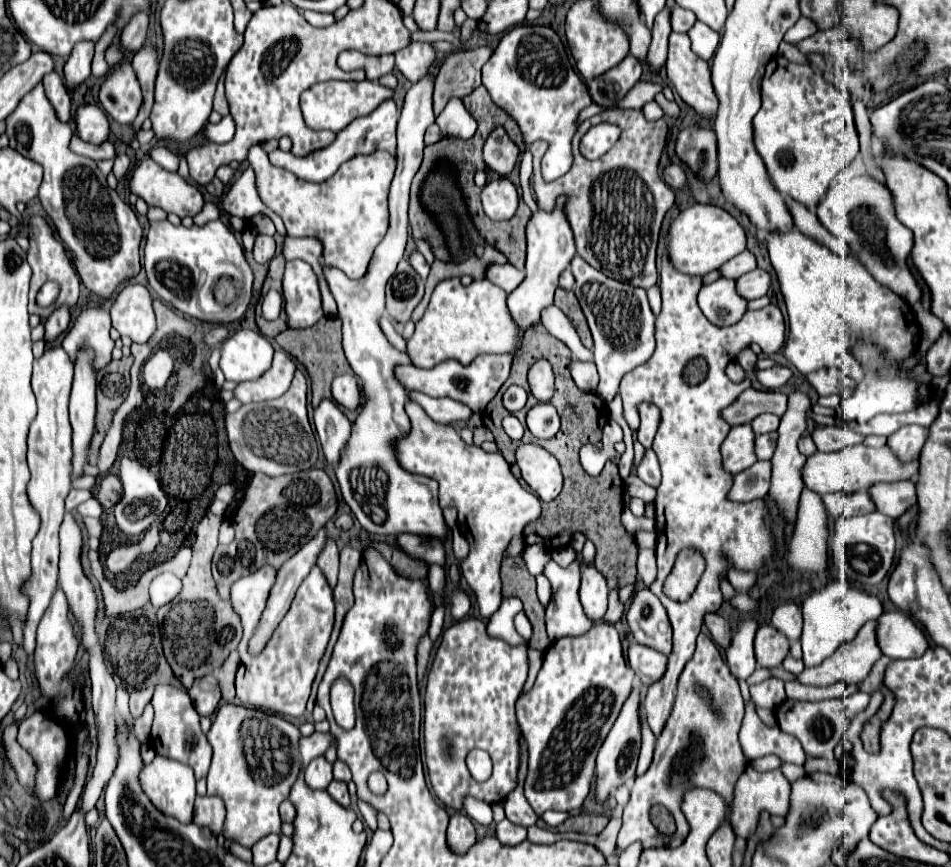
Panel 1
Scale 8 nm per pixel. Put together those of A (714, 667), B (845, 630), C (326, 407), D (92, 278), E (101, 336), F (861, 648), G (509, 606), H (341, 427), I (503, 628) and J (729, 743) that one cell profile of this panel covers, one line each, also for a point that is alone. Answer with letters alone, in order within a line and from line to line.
A J
B
C H
D
E
F
G I

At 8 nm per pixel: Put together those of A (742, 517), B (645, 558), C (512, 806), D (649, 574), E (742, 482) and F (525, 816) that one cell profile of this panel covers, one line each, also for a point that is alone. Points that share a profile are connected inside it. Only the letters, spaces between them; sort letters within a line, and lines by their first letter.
A
B D
C F
E

